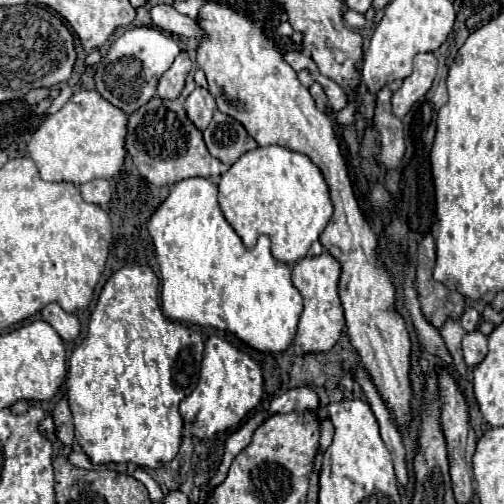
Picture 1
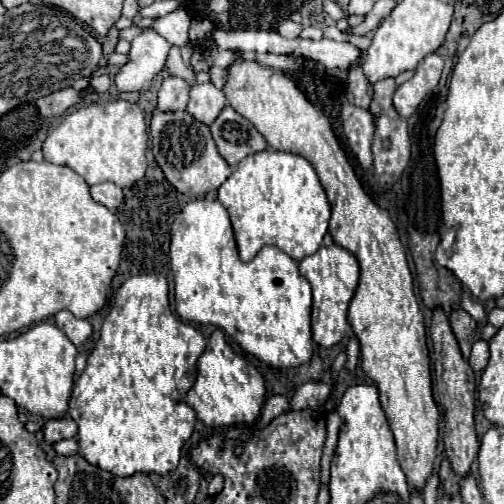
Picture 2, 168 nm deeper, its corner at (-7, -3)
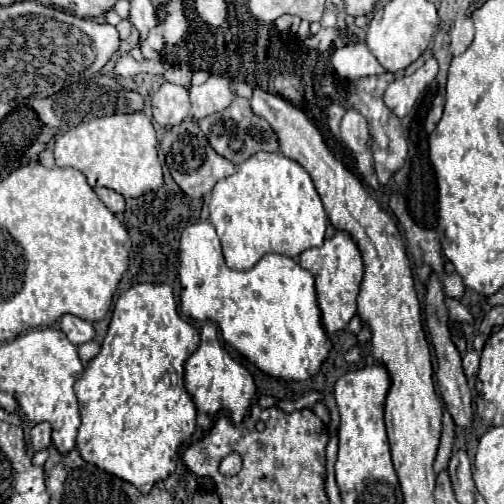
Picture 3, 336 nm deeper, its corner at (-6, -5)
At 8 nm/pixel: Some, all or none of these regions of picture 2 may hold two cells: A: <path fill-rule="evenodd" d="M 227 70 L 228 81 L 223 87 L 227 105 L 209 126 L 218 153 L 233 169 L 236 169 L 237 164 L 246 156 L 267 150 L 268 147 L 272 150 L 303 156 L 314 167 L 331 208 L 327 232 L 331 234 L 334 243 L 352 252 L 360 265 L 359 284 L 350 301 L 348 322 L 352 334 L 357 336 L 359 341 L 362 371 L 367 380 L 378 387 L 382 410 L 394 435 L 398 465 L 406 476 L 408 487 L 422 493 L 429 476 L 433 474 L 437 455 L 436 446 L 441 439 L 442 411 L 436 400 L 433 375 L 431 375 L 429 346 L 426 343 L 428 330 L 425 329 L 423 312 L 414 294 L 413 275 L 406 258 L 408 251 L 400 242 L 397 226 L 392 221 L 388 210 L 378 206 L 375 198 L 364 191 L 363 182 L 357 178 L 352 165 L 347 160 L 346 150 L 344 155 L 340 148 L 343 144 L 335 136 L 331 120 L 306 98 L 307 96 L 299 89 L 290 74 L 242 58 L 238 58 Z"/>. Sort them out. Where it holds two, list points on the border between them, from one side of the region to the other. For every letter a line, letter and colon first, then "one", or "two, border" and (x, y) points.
A: two, border (227, 104), (229, 103), (259, 131), (268, 146)

